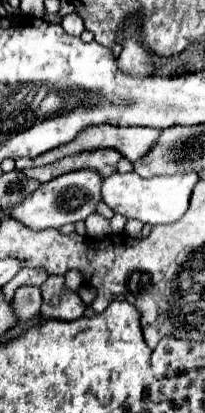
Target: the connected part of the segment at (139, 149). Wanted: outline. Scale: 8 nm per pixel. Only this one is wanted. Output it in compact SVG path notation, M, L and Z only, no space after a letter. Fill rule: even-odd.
M110 124L88 126L86 130L82 130L82 134L78 134L74 138L74 142L68 142L64 146L58 146L58 148L50 150L50 152L44 152L38 158L18 158L16 160L16 168L24 170L24 168L32 168L32 166L46 166L50 162L56 162L58 158L64 158L64 156L70 156L70 154L78 154L82 150L100 150L100 148L114 148L124 158L128 158L130 162L134 162L134 160L142 158L150 150L150 146L154 146L154 142L158 140L158 136L160 136L160 132L156 128L140 128L140 126L138 128L132 128L132 126L126 128L126 126L110 126Z

